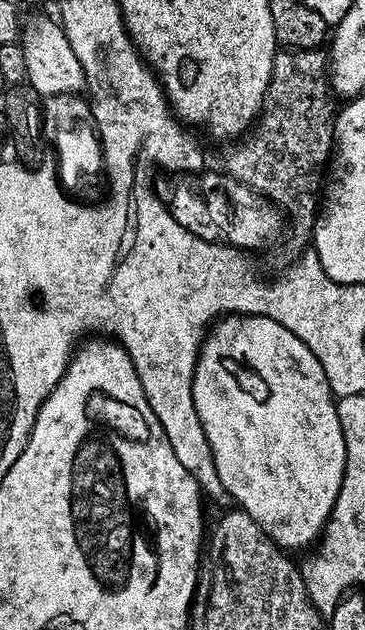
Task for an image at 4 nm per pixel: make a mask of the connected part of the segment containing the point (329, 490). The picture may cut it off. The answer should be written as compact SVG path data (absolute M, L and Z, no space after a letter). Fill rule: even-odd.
M227 315L216 320L206 330L203 343L199 346L199 358L191 380L191 390L193 391L193 407L201 419L201 427L205 431L205 439L211 448L219 482L227 492L228 498L232 502L235 500L234 504L249 514L257 523L257 527L261 527L264 535L274 541L280 549L292 551L291 549L303 549L306 545L314 546L320 540L323 528L327 526L337 495L341 491L346 459L345 438L342 435L337 415L337 397L331 392L329 379L325 379L325 371L321 367L317 355L313 355L313 351L309 351L306 343L297 339L297 335L293 335L293 331L281 327L281 323L277 323L273 319Z

